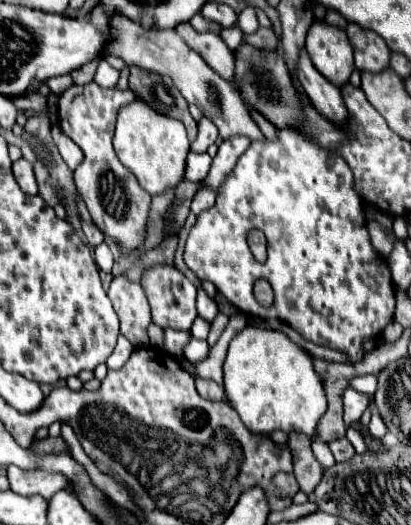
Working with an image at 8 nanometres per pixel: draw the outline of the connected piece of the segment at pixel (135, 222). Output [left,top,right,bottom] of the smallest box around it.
[59,82,151,252]

